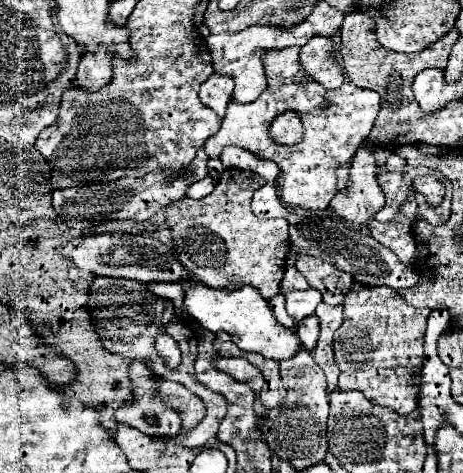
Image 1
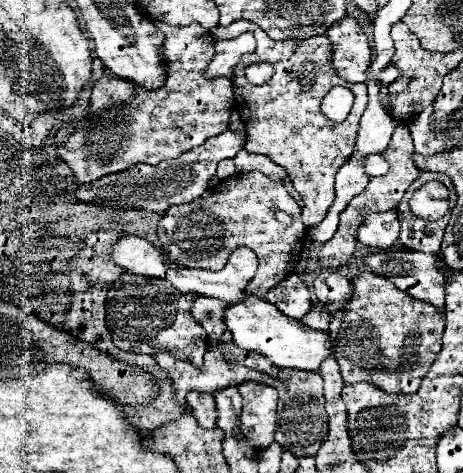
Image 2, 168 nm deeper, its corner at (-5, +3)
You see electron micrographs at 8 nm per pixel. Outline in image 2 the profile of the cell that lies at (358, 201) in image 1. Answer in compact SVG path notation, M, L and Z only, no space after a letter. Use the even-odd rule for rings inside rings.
M386 210L378 214L368 214L358 230L358 242L374 250L388 250L396 244L400 236L400 222L396 212Z

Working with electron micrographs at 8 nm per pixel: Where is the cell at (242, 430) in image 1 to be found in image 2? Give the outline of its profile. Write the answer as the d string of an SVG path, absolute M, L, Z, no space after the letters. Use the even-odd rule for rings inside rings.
M244 382L238 386L244 406L240 414L240 430L248 444L264 450L274 442L276 402L278 394L272 386L260 382Z

